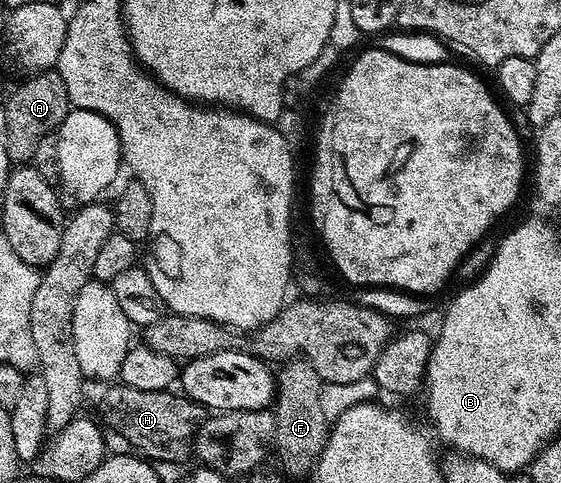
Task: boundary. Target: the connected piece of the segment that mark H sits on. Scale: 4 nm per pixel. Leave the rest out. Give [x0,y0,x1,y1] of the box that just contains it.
[99,384,206,463]

